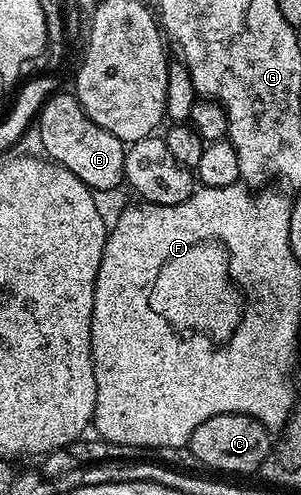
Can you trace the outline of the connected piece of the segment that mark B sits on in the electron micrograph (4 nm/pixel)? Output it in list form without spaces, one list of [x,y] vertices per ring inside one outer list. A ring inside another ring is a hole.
[[[58,91],[49,97],[41,105],[39,115],[35,120],[37,136],[41,139],[40,151],[50,160],[61,164],[75,178],[79,178],[83,183],[93,189],[94,193],[109,192],[112,188],[122,187],[125,171],[123,162],[125,161],[126,141],[115,138],[103,126],[99,126],[81,108],[76,95]]]

